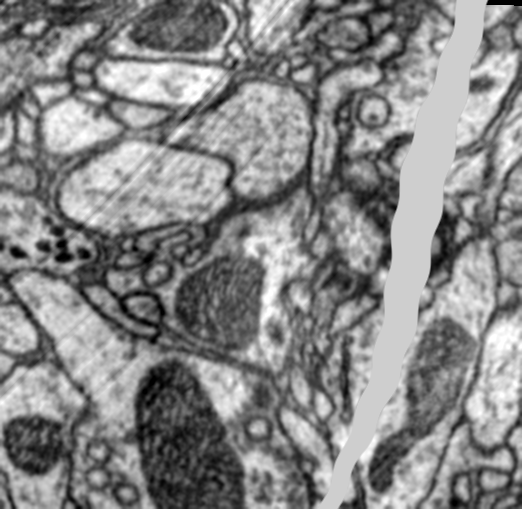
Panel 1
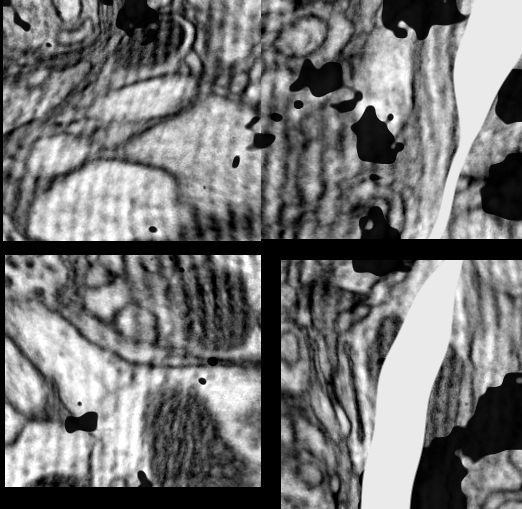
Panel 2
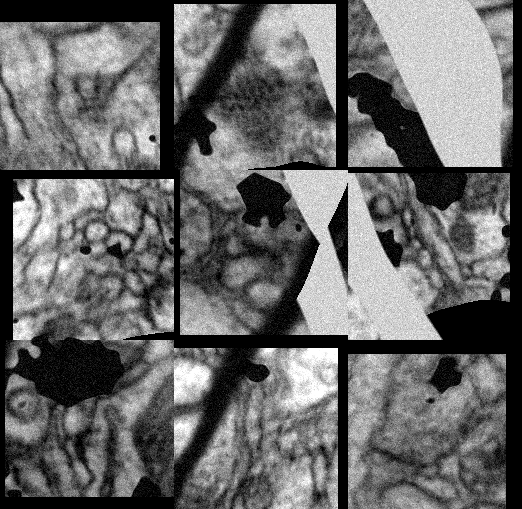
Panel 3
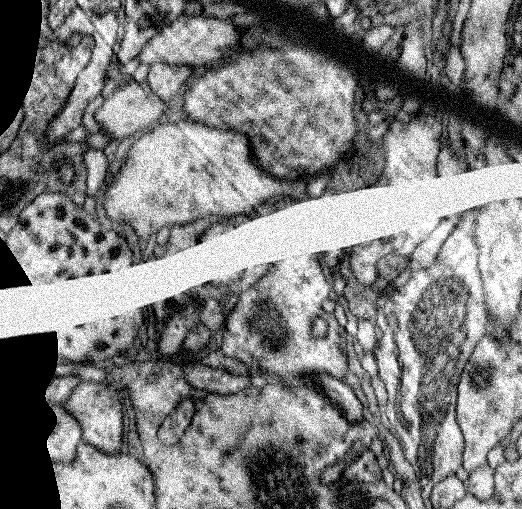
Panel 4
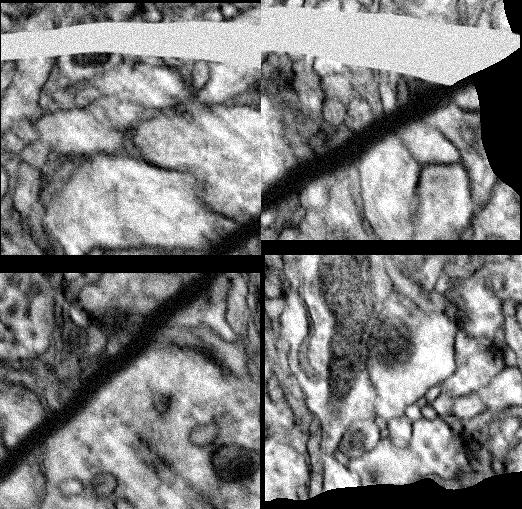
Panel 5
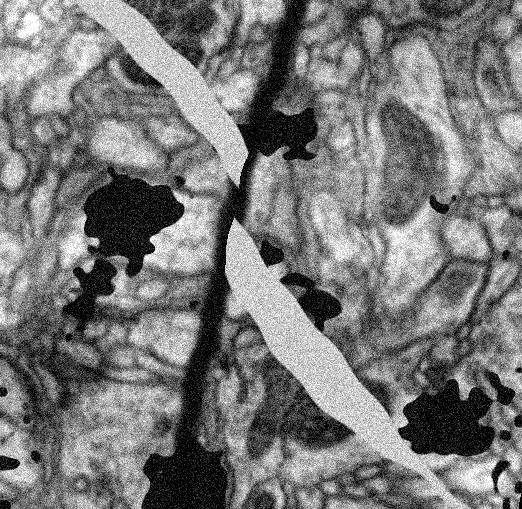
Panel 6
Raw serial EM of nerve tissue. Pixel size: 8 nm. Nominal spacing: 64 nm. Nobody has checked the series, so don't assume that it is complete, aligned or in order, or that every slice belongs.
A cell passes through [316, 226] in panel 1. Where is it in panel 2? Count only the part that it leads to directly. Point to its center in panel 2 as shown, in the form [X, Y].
[293, 279]

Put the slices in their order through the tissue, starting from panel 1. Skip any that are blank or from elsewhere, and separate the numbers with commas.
1, 2, 3, 4, 5, 6

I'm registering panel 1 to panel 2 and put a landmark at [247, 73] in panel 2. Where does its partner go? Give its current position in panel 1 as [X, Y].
[289, 60]

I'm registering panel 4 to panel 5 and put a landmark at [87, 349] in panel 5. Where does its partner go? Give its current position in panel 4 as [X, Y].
[169, 341]

